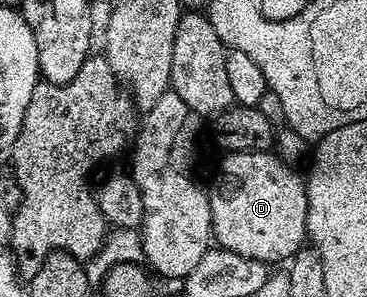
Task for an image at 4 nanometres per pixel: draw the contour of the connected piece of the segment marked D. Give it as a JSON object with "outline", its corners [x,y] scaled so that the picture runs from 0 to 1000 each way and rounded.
{"outline":[[[640,502],[594,549],[583,620],[567,630],[572,650],[572,761],[591,828],[654,855],[665,869],[706,872],[728,892],[757,886],[766,872],[790,879],[828,832],[839,795],[839,663],[834,609],[809,589],[768,535],[755,535],[736,508],[665,508]]]}

